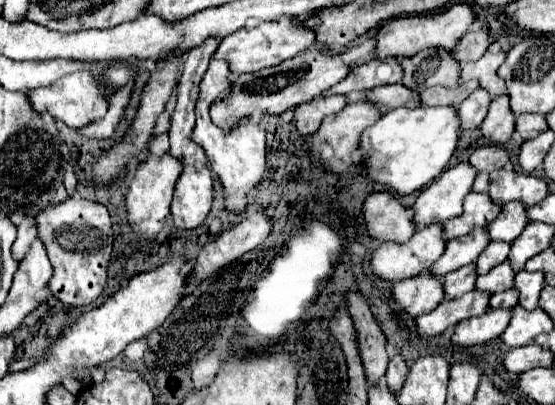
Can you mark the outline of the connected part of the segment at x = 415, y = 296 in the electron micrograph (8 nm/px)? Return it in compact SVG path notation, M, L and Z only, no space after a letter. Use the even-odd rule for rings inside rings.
M419 274L403 282L395 282L391 288L391 298L401 306L403 312L417 318L419 314L431 312L443 300L441 278L431 278L431 274Z

